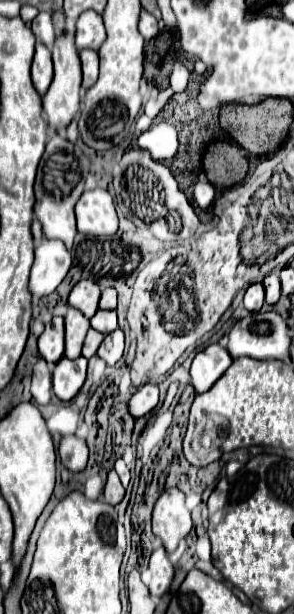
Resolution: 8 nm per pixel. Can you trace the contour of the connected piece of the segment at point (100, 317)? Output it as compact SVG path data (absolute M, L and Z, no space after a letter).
M98 311L92 319L90 325L100 331L100 333L112 333L118 327L118 319L116 319L116 311Z

